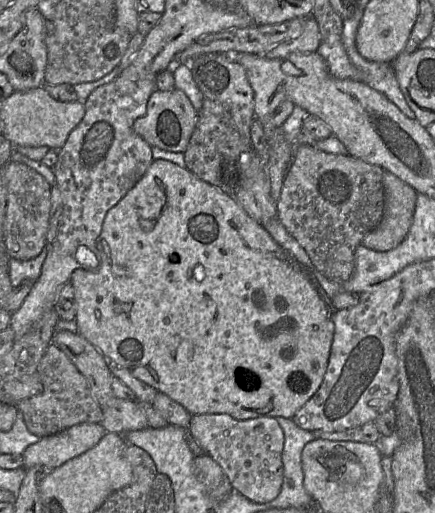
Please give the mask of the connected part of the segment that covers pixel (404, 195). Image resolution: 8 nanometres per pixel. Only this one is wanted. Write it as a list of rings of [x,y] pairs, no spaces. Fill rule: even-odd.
[[[385,170],[385,207],[382,219],[362,240],[361,245],[375,251],[389,251],[407,236],[413,221],[417,192],[409,184]]]

